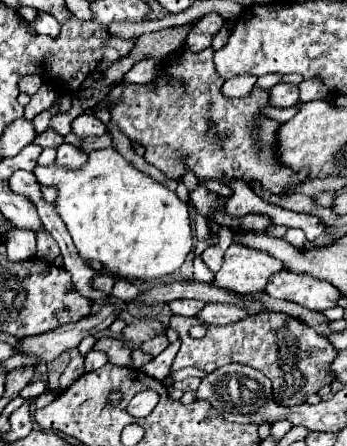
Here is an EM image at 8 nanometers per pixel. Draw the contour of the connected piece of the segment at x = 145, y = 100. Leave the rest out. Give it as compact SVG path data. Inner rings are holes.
M185 48L179 56L179 62L173 62L171 66L165 64L159 68L159 74L149 84L123 84L121 100L109 106L111 120L121 128L121 132L135 142L141 142L145 146L145 160L159 168L167 180L181 180L187 174L187 168L197 176L201 184L215 180L221 184L227 184L231 180L243 180L247 184L259 182L261 188L269 194L287 196L287 192L299 184L303 184L309 176L309 170L301 170L301 174L293 174L293 170L283 168L277 162L277 126L281 122L271 120L263 114L263 108L269 106L269 90L253 86L251 94L245 98L225 98L221 94L223 78L217 74L213 66L213 48L201 50L199 54L191 54L189 48ZM213 126L213 134L219 138L219 144L207 140L207 132Z

